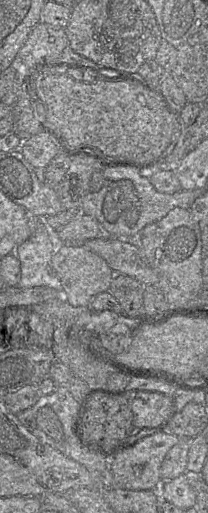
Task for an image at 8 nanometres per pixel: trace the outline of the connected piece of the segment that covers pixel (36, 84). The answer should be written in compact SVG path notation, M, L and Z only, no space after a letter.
M53 66L32 73L25 81L24 92L33 94L44 108L43 126L53 130L69 147L90 145L105 159L123 159L145 164L157 158L177 137L176 117L169 113L160 98L138 83L110 79L93 69Z

